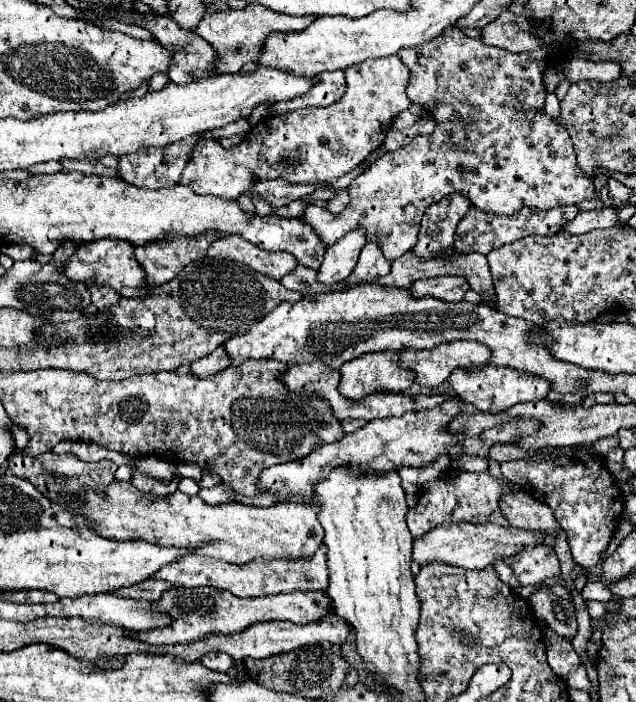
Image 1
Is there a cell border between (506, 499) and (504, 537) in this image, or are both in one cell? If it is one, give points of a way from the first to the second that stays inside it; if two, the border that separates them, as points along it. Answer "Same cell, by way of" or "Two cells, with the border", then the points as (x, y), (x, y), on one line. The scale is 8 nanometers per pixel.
Two cells, with the border (508, 525), (514, 526), (515, 528), (544, 531), (544, 535), (547, 536), (545, 544)

